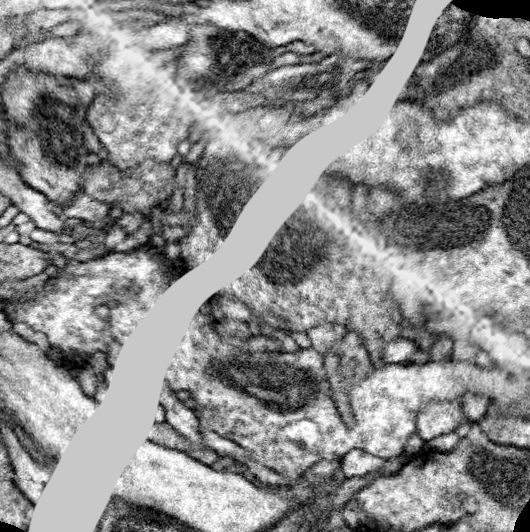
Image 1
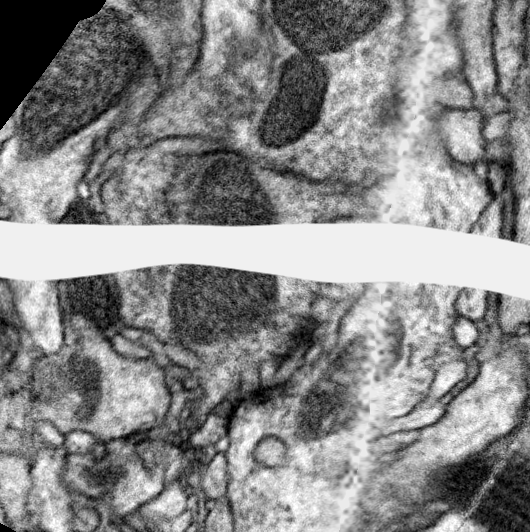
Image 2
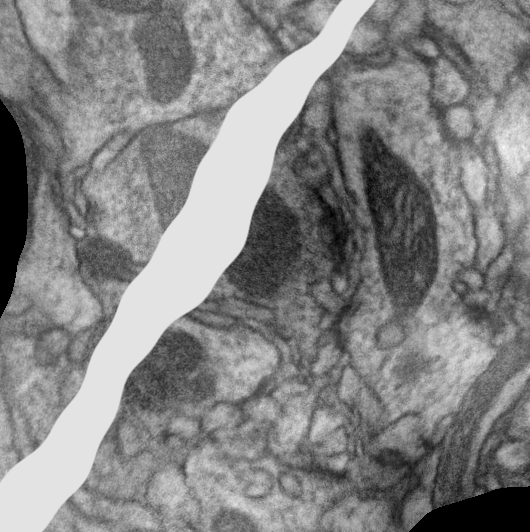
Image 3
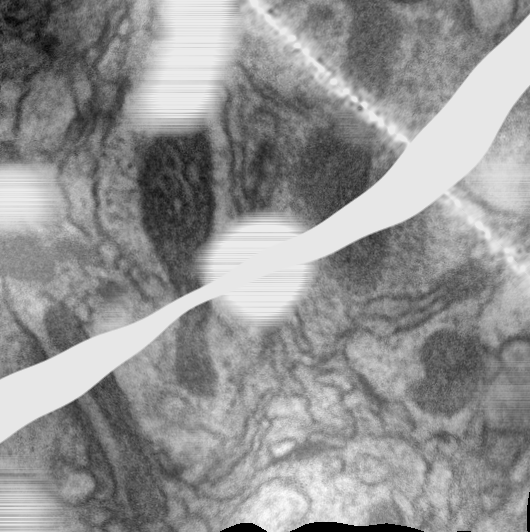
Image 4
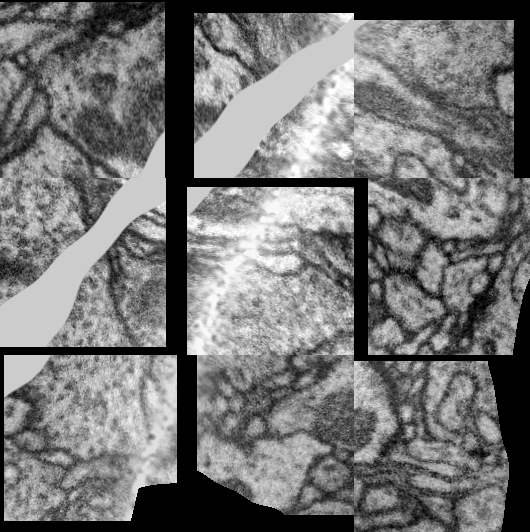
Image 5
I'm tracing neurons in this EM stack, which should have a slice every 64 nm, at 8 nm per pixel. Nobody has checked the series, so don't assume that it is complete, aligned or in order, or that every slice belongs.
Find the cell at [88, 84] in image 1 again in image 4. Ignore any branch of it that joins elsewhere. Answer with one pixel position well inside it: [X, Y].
[394, 420]

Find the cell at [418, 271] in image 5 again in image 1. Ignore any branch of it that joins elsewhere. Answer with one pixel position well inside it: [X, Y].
[30, 203]

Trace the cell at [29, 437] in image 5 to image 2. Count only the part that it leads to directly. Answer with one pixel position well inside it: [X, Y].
[184, 61]

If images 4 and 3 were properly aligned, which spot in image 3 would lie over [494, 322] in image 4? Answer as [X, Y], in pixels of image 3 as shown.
[77, 307]

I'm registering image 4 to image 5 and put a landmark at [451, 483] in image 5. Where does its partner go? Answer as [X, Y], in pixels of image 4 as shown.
[466, 507]

